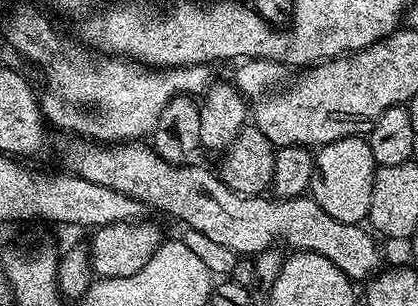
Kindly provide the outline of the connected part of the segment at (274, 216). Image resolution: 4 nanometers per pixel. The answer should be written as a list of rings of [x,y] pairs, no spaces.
[[[76,137],[64,147],[64,163],[69,172],[86,181],[94,181],[94,185],[106,185],[106,189],[114,189],[118,193],[126,193],[126,197],[134,197],[134,201],[143,203],[145,208],[157,207],[165,211],[172,219],[185,223],[192,231],[197,231],[204,239],[209,239],[216,247],[225,247],[233,251],[236,257],[255,257],[277,244],[291,249],[293,252],[313,251],[338,265],[342,273],[353,281],[367,281],[381,270],[380,247],[377,236],[359,223],[343,223],[334,221],[326,209],[316,204],[311,197],[294,199],[278,199],[275,197],[245,197],[234,193],[221,181],[215,170],[207,171],[197,165],[177,165],[168,163],[151,146],[144,141],[113,142],[103,145],[94,141],[85,141]]]

